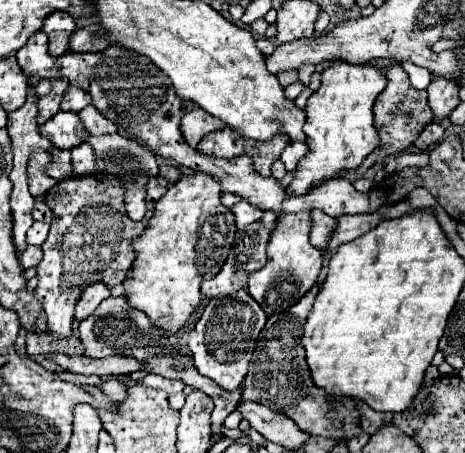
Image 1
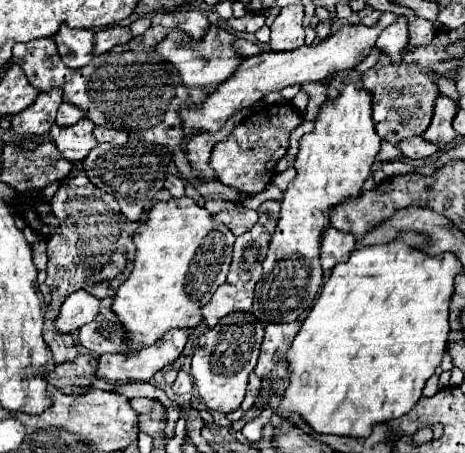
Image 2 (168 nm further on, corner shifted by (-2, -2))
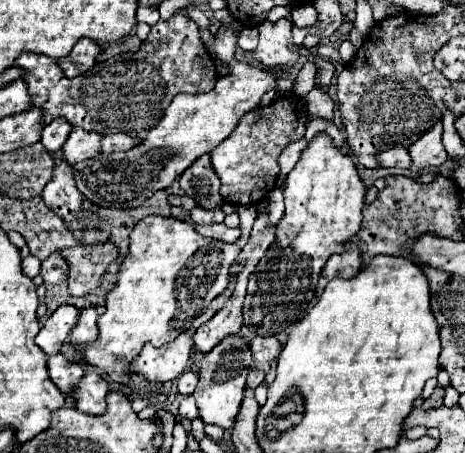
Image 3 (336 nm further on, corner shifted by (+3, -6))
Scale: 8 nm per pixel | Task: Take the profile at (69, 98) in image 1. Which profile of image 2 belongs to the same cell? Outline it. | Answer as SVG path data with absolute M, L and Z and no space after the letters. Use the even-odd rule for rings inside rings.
M61 103L59 111L57 111L57 125L73 125L83 117L83 111L79 111L79 107L71 107L71 103Z

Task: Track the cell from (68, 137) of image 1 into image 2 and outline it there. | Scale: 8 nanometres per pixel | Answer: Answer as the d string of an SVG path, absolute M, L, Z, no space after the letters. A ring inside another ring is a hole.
M87 117L79 119L79 123L71 127L59 127L55 123L49 131L49 137L57 145L61 155L73 163L85 159L85 155L95 147L97 139L93 137L93 127L95 125Z

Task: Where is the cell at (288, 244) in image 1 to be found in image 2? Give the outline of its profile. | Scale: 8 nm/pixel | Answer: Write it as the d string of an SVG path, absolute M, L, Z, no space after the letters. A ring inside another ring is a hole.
M347 83L337 99L327 99L317 113L315 129L303 135L295 157L297 177L289 183L281 201L281 217L271 237L263 261L263 279L251 313L263 323L291 323L301 319L313 305L323 285L319 263L319 237L329 225L329 207L361 193L363 181L371 175L371 165L379 153L381 139L373 125L371 93L355 83Z

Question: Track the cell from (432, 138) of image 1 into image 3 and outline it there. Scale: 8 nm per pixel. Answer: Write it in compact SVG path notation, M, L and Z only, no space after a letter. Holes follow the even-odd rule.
M392 147L392 149L382 151L380 157L378 157L378 161L380 161L380 167L386 167L386 169L390 169L390 167L408 169L412 165L408 149L404 149L404 147Z

